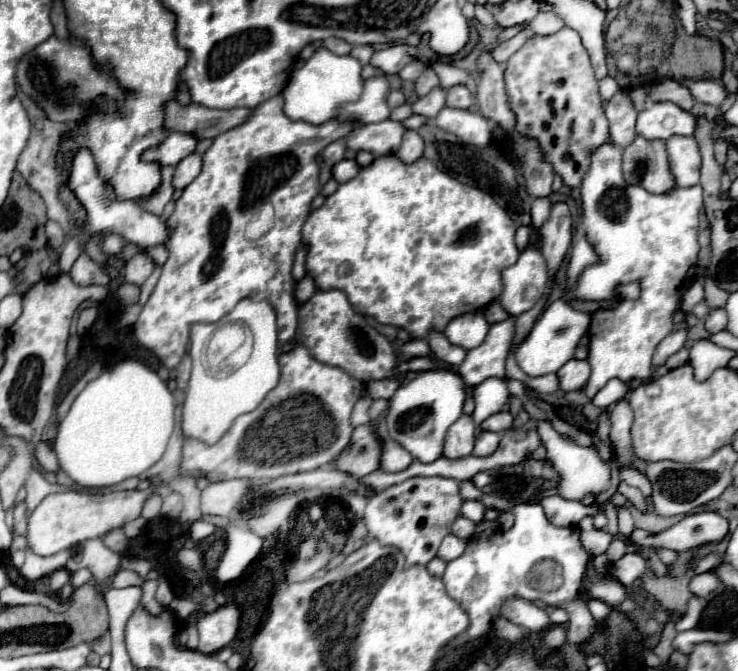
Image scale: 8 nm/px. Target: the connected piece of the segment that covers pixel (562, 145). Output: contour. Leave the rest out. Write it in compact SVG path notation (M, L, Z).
M561 28L559 32L549 36L531 36L523 44L523 48L509 58L505 70L505 84L507 84L509 104L517 114L517 132L523 136L533 136L533 138L537 136L543 142L539 144L539 148L553 164L555 172L563 176L563 182L573 188L579 186L583 174L589 168L589 152L609 140L607 118L603 116L601 98L597 94L599 88L597 78L593 74L589 54L579 34L571 28Z

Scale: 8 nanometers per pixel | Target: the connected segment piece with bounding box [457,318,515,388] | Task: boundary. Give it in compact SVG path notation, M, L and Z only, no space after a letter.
M515 318L493 324L485 342L467 352L457 372L469 388L479 386L487 378L505 378L505 360L513 340L513 322Z

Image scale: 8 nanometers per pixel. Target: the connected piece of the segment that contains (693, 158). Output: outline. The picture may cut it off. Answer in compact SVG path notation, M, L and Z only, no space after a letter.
M673 136L667 140L669 166L675 176L677 186L695 186L699 184L701 154L697 140L693 136Z

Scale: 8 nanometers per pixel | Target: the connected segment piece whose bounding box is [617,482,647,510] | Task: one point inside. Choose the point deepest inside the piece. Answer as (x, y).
(633, 495)

